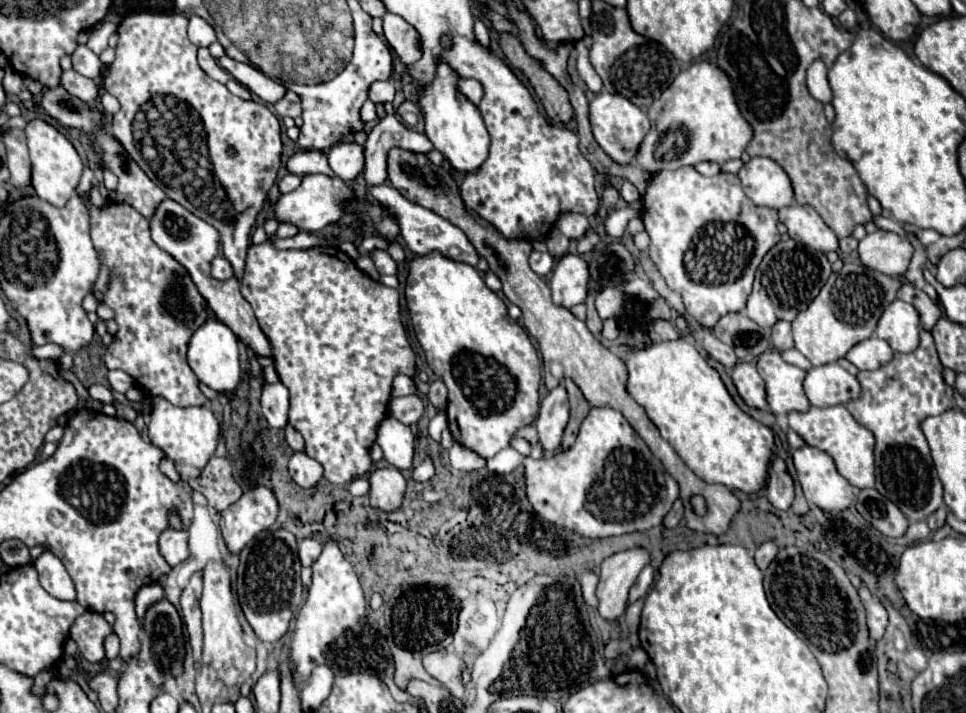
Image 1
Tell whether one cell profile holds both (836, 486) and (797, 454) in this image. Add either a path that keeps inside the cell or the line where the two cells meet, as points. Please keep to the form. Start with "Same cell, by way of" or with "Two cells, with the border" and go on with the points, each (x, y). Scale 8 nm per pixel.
Same cell, by way of (831, 490), (814, 473)

